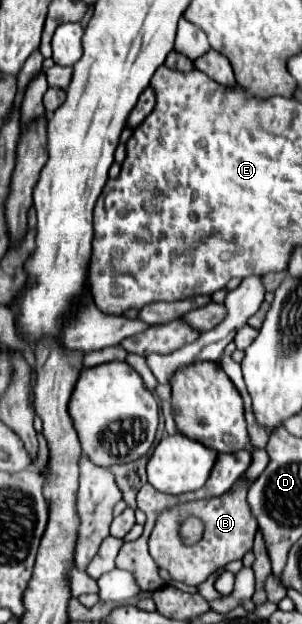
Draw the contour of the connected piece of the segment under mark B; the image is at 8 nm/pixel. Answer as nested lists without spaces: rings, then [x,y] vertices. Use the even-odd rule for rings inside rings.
[[[241,477],[221,497],[189,501],[189,507],[187,507],[189,517],[201,519],[204,525],[203,537],[193,545],[183,543],[179,531],[173,529],[173,509],[165,509],[157,517],[153,533],[149,537],[149,553],[155,559],[155,563],[161,569],[167,569],[175,581],[183,581],[185,585],[201,585],[211,573],[215,573],[229,561],[243,559],[243,555],[251,551],[253,537],[257,532],[257,519],[251,513],[251,507],[247,503],[249,487],[251,487],[251,481]]]

